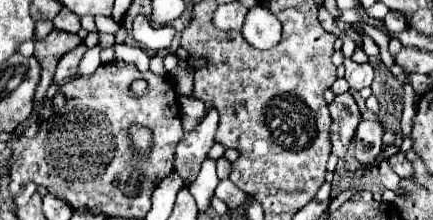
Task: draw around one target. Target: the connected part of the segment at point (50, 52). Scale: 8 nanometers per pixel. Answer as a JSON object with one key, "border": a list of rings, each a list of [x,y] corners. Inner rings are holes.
{"border":[[[51,30],[45,38],[35,40],[35,58],[41,66],[41,80],[39,86],[35,90],[35,98],[33,98],[33,112],[37,116],[37,122],[47,120],[49,110],[43,106],[45,96],[49,86],[53,84],[53,74],[55,74],[55,66],[59,62],[59,58],[73,50],[77,44],[81,42],[81,38],[77,34],[69,34],[69,32],[61,32],[61,30]]]}

